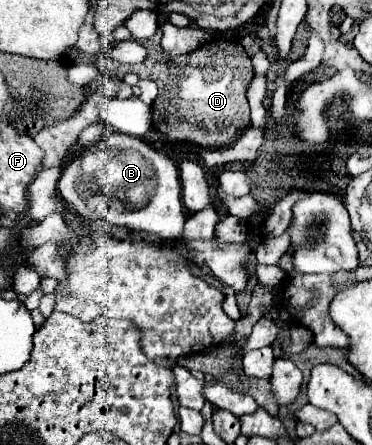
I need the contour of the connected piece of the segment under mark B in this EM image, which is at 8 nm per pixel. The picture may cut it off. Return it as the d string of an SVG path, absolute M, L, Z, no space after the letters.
M110 133L106 139L84 149L84 153L64 169L58 191L78 215L90 221L104 219L114 225L128 225L160 235L162 239L180 237L186 223L182 185L172 159L154 151L138 137L124 133Z

